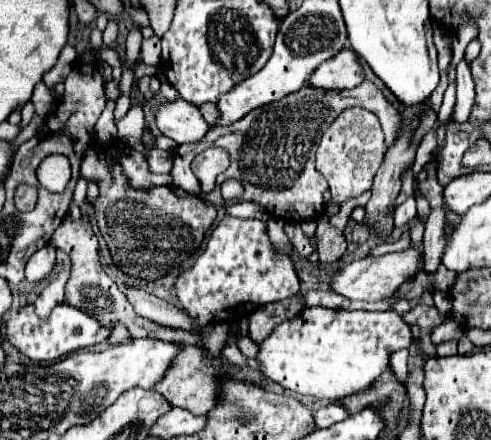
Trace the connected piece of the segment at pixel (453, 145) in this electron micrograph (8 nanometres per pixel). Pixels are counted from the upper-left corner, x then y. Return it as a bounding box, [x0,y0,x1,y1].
[439,122,471,186]

